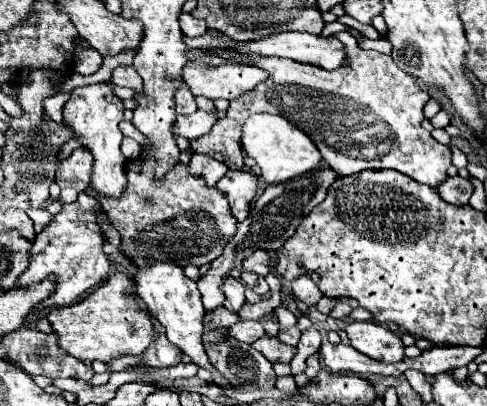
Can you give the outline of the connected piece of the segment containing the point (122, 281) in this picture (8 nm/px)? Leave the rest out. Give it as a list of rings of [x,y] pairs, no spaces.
[[[117,271],[79,303],[73,303],[71,307],[55,307],[55,311],[49,311],[47,319],[51,321],[53,331],[59,335],[59,347],[79,361],[99,359],[105,363],[121,355],[143,353],[151,341],[155,341],[157,333],[151,315],[139,307],[139,295],[127,293],[131,287],[135,289],[135,281]]]

